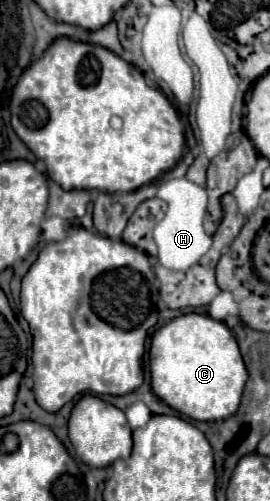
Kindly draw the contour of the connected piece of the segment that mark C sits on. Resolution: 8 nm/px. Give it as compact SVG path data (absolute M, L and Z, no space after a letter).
M188 313L164 325L150 343L152 391L174 411L196 421L228 419L238 411L248 379L238 343L230 329L208 315Z

